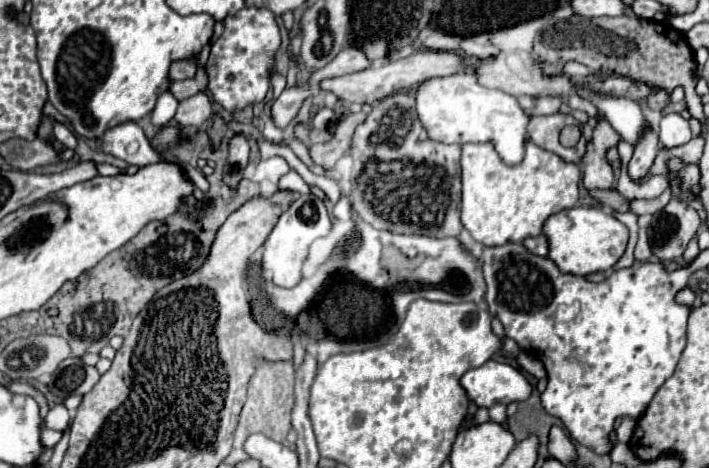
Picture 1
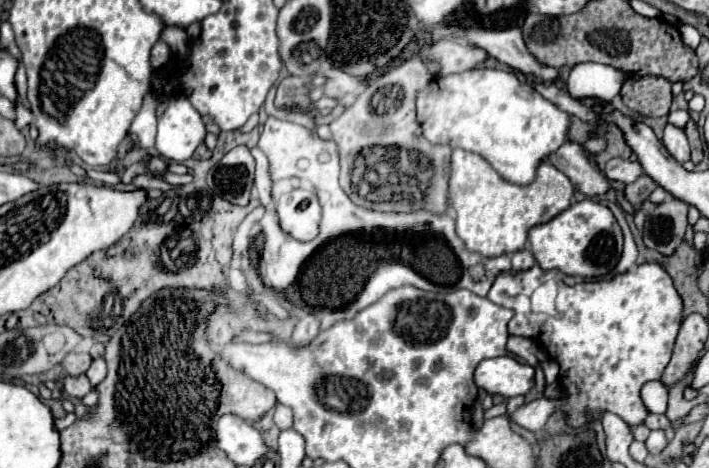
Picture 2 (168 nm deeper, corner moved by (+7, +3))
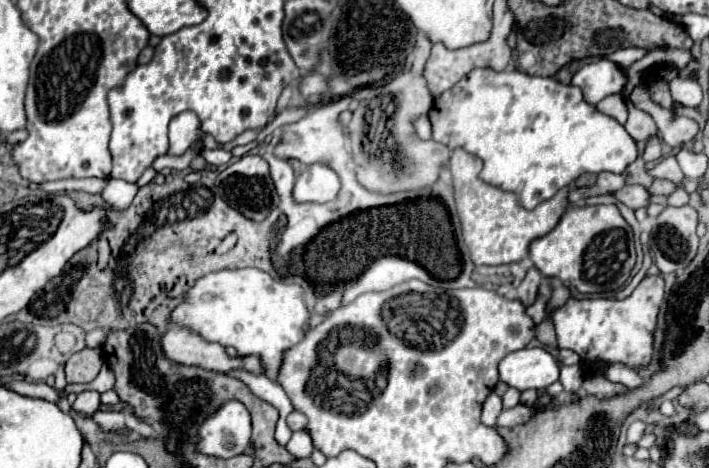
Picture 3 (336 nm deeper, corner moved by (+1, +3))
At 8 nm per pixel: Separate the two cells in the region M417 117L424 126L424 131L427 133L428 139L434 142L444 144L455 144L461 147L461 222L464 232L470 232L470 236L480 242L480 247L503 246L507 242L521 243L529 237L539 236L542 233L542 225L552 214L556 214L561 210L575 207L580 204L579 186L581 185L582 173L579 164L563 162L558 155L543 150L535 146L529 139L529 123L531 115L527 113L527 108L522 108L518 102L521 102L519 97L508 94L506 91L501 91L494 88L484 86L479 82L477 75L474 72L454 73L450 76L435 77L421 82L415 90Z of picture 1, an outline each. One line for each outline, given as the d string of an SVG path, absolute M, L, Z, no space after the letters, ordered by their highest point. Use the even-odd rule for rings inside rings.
M474 72L454 73L421 82L415 90L417 117L428 139L460 147L466 144L491 143L507 166L523 162L529 139L531 115L522 108L519 97L479 82Z
M527 140L523 162L507 166L499 158L491 143L466 144L461 147L461 222L464 232L480 242L480 247L503 246L507 242L521 243L529 237L539 236L542 225L552 214L580 204L579 186L582 173L579 164L563 162L558 155L535 146Z

